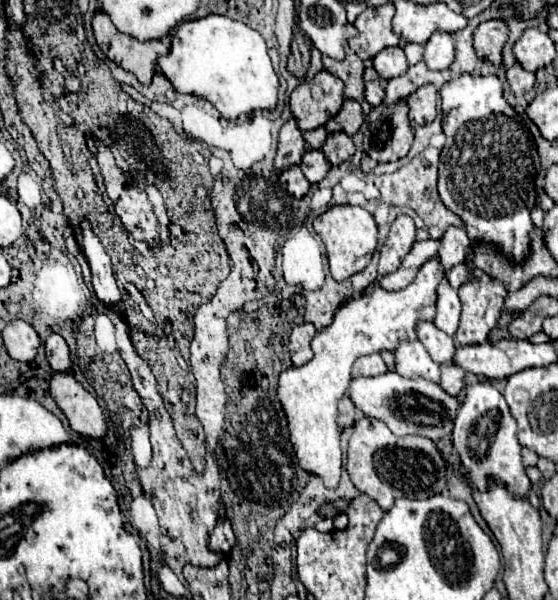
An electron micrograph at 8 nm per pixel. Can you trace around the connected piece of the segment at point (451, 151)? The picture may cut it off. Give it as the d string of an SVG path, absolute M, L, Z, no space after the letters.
M461 74L455 80L447 82L439 94L441 94L441 108L443 108L443 132L447 136L447 142L441 150L441 160L439 160L439 180L437 180L439 196L443 204L465 222L465 230L473 244L493 242L505 258L519 264L531 254L529 234L533 230L533 222L529 218L529 212L535 208L535 202L537 202L535 178L541 168L533 136L529 130L525 136L521 128L523 118L505 100L503 84L497 76L473 78L471 74Z

